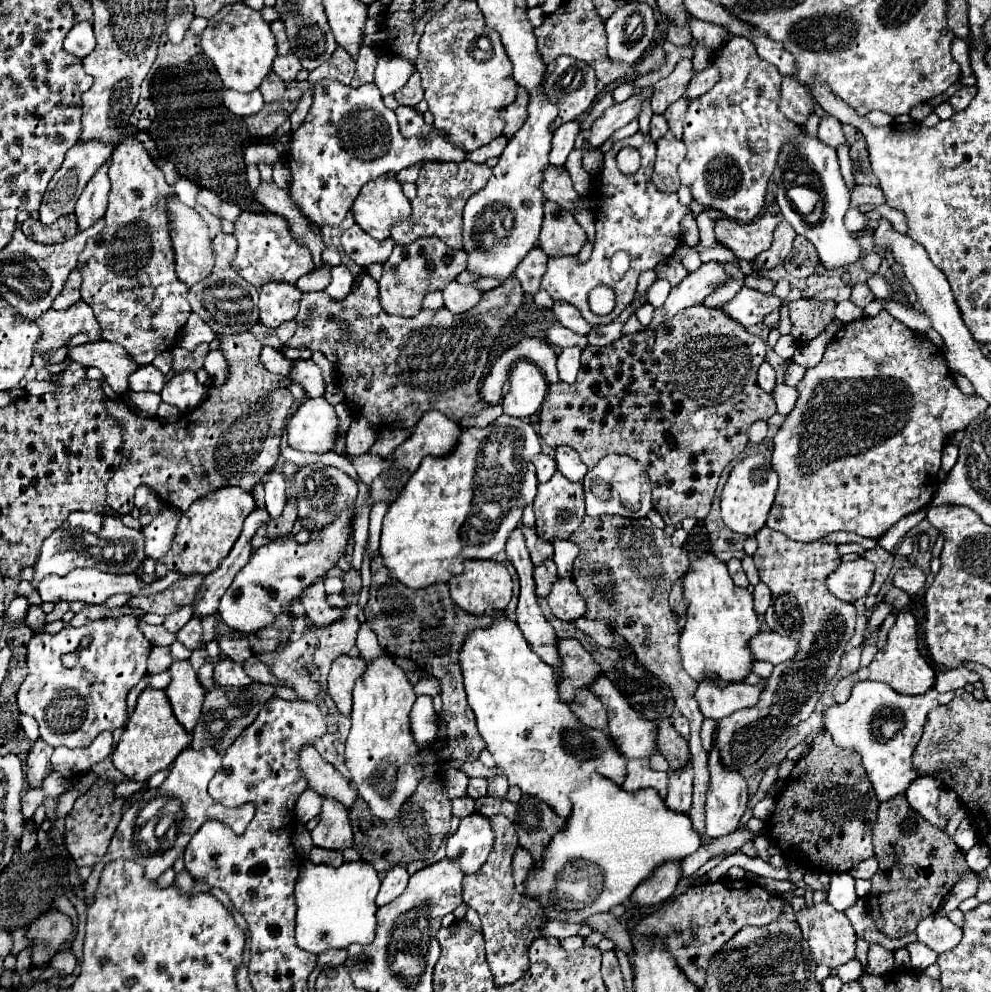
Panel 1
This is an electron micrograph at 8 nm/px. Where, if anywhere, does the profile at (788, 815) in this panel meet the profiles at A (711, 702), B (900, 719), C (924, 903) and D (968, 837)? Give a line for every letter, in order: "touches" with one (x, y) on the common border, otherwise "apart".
A: apart
B: touches (859, 757)
C: touches (873, 828)
D: apart

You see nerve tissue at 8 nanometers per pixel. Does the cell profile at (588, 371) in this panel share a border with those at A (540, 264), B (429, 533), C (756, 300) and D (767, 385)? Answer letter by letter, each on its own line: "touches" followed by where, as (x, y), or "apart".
A: apart
B: touches (537, 433)
C: touches (732, 318)
D: touches (758, 383)

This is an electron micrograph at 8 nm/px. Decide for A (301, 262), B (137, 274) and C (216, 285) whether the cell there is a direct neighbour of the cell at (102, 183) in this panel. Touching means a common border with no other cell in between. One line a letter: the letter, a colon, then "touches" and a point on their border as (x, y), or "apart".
A: apart
B: touches (108, 191)
C: apart

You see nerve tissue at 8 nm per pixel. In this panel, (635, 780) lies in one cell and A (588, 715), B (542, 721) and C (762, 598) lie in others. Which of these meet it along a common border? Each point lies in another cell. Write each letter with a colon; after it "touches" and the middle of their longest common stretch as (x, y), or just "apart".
A: apart
B: touches (626, 773)
C: apart

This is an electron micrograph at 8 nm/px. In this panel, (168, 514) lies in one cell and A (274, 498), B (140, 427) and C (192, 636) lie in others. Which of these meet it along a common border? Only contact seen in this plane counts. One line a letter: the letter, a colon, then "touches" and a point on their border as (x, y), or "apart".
A: apart
B: touches (173, 507)
C: apart

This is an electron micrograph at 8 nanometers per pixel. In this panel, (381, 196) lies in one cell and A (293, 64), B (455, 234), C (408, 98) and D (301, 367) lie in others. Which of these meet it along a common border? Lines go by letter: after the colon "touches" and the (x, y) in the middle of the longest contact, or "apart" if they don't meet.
A: apart
B: touches (401, 218)
C: apart
D: apart

